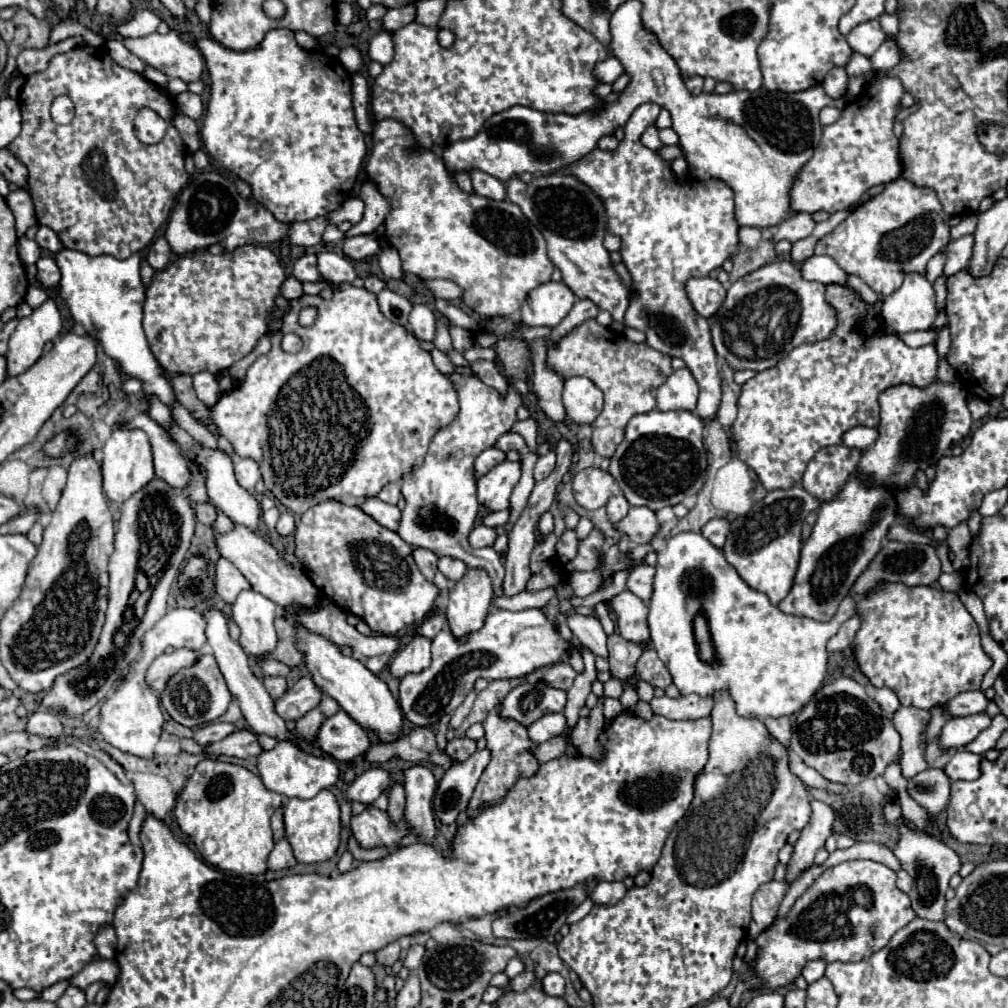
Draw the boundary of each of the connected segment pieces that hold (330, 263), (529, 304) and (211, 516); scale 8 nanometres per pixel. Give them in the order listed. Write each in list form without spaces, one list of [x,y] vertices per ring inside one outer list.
[[[334,252],[318,254],[318,270],[324,280],[330,280],[334,284],[352,282],[356,278],[354,264],[346,256],[340,256]]]
[[[546,282],[528,294],[522,306],[522,322],[526,326],[554,328],[570,312],[578,298],[564,282]]]
[[[204,502],[204,504],[198,504],[196,506],[196,518],[202,522],[202,524],[214,524],[216,520],[216,506],[212,506],[210,502]]]

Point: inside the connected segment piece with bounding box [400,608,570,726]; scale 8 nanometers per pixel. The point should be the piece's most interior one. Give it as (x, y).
(510, 644)

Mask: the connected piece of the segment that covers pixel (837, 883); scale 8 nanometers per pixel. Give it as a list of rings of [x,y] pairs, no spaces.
[[[848,860],[842,864],[836,864],[832,868],[826,868],[808,890],[796,898],[794,906],[790,908],[786,918],[774,920],[772,926],[768,926],[758,938],[756,938],[756,964],[754,964],[754,974],[760,978],[762,988],[782,988],[792,984],[806,962],[824,958],[826,962],[858,962],[880,948],[884,948],[890,938],[904,928],[912,918],[914,910],[910,908],[910,898],[896,888],[896,872],[890,870],[888,866],[874,862],[874,860]]]

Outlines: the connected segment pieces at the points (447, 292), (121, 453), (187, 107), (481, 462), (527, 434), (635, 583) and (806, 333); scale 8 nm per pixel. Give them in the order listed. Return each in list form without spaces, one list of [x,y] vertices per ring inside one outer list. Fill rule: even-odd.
[[[422,280],[422,286],[432,292],[434,298],[442,298],[442,300],[458,300],[462,296],[462,288],[458,288],[454,282],[448,280]]]
[[[116,428],[110,440],[104,444],[104,460],[102,460],[102,474],[104,474],[104,494],[112,500],[122,504],[134,492],[144,488],[154,478],[154,464],[152,464],[152,448],[144,430],[128,430]]]
[[[184,92],[178,96],[178,106],[180,106],[180,112],[198,120],[200,116],[203,116],[205,107],[200,96],[198,94],[192,94],[192,92]]]
[[[492,446],[492,448],[488,448],[488,450],[484,450],[478,458],[476,458],[476,478],[480,478],[480,476],[484,476],[488,470],[492,470],[496,464],[500,464],[500,462],[504,462],[506,460],[506,454],[502,452],[502,450],[498,450],[496,446]]]
[[[526,418],[526,420],[522,420],[522,422],[516,422],[514,426],[512,426],[512,430],[514,432],[518,432],[520,436],[524,436],[524,440],[526,440],[526,444],[532,448],[532,450],[536,450],[536,430],[538,430],[538,424],[536,424],[536,420],[534,418]]]
[[[638,564],[634,570],[632,570],[632,574],[630,574],[630,578],[628,578],[628,590],[630,592],[634,592],[644,604],[648,604],[650,602],[650,598],[652,598],[652,580],[654,580],[654,574],[656,574],[656,570],[654,570],[654,566],[648,566],[648,564]]]
[[[780,258],[766,264],[752,274],[740,278],[728,288],[728,296],[722,308],[708,320],[712,330],[712,344],[718,356],[722,356],[732,370],[768,370],[786,358],[794,348],[802,344],[820,342],[832,336],[836,328],[836,310],[826,300],[826,288],[820,282],[808,282],[802,278],[800,266],[790,258]]]

